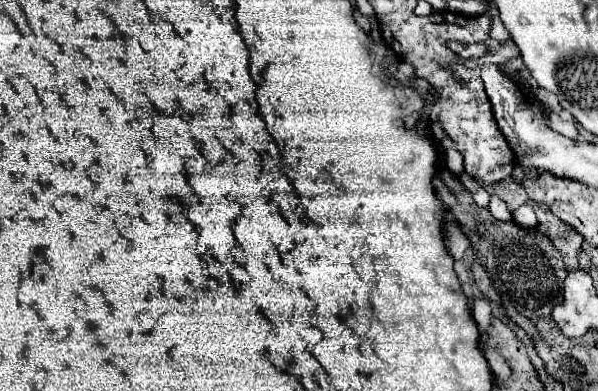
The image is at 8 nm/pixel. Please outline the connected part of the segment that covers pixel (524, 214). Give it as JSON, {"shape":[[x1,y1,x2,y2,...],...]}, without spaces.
{"shape":[[520,205,516,211,514,211,514,221,522,227,536,227,538,221,536,221,536,215,532,211,532,205]]}

